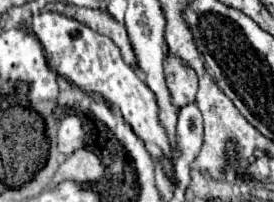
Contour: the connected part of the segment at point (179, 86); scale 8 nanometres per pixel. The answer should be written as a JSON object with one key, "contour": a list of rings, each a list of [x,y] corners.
{"contour":[[[169,52],[165,54],[165,82],[177,108],[195,102],[197,74],[193,74],[193,70],[189,70],[189,66],[181,62],[181,58],[173,58],[173,54]]]}

